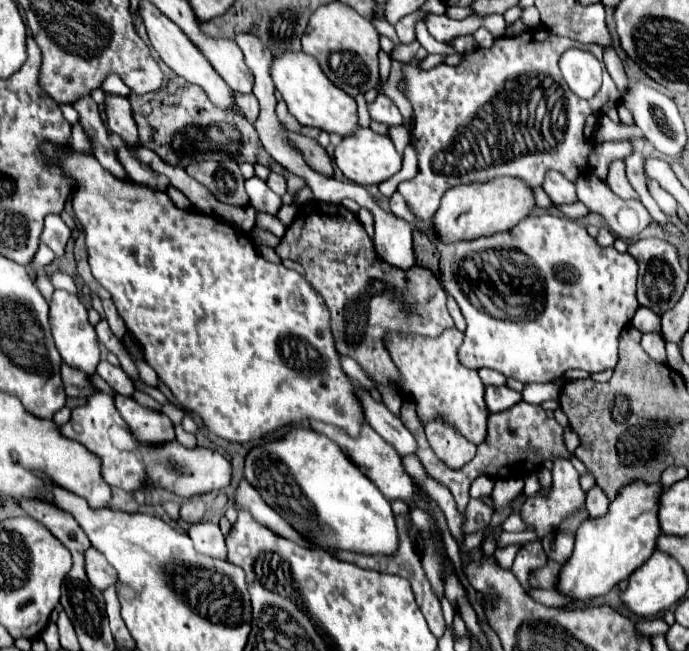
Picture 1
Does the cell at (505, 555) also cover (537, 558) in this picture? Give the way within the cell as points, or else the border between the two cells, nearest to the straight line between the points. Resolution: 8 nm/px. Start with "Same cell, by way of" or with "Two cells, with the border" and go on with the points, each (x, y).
Two cells, with the border (511, 569), (512, 563), (515, 562), (515, 558), (520, 549)

